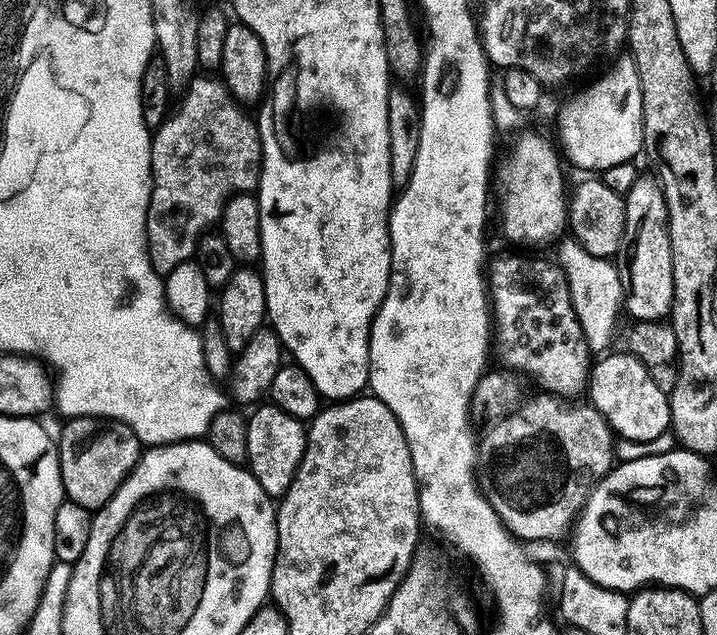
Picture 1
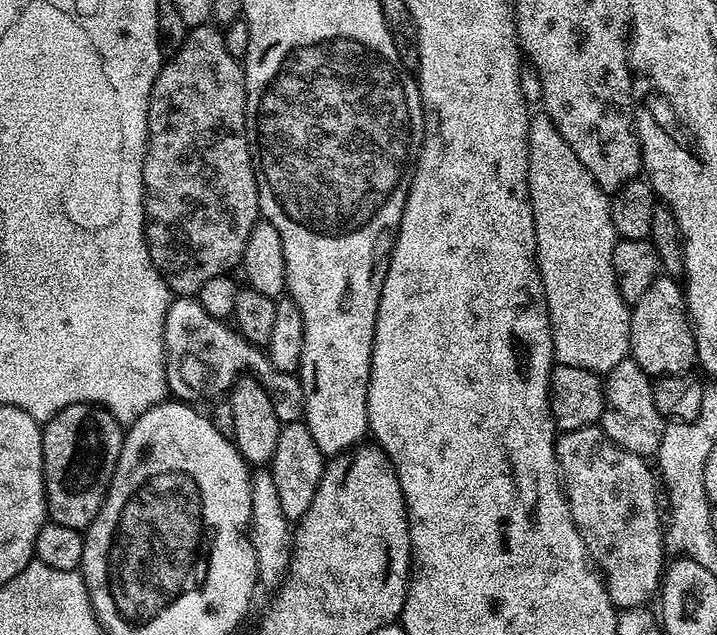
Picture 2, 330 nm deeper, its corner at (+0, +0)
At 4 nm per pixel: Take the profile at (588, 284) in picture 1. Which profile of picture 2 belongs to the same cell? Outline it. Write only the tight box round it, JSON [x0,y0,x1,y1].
[528,114,630,374]

